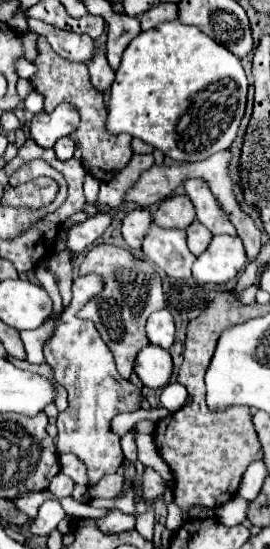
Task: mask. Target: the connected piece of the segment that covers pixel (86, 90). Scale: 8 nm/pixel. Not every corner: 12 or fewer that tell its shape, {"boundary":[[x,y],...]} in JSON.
{"boundary":[[39,36],[31,80],[51,112],[79,108],[83,166],[109,182],[133,156],[129,134],[105,130],[103,94],[85,64]]}

